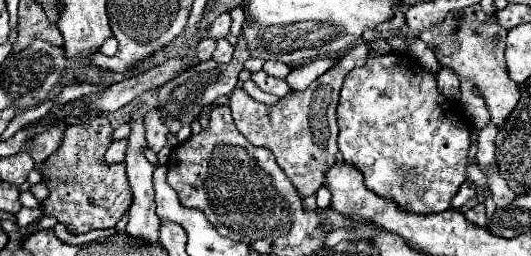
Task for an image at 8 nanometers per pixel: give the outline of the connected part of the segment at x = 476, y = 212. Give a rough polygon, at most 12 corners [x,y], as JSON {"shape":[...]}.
{"shape":[[476,204],[464,216],[476,226],[486,226],[484,204]]}

